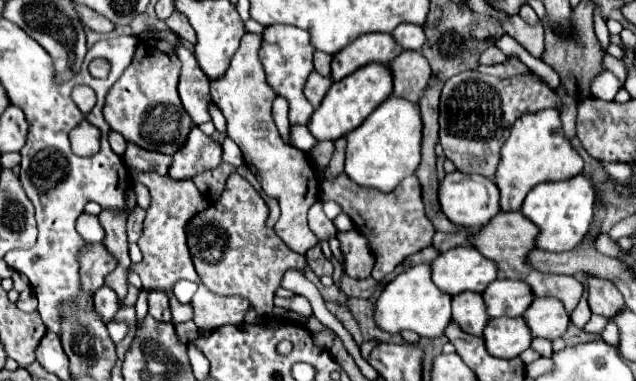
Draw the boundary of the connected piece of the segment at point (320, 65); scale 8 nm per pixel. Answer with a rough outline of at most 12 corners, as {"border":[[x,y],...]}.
{"border":[[323,52],[313,54],[315,70],[329,76],[331,56]]}

